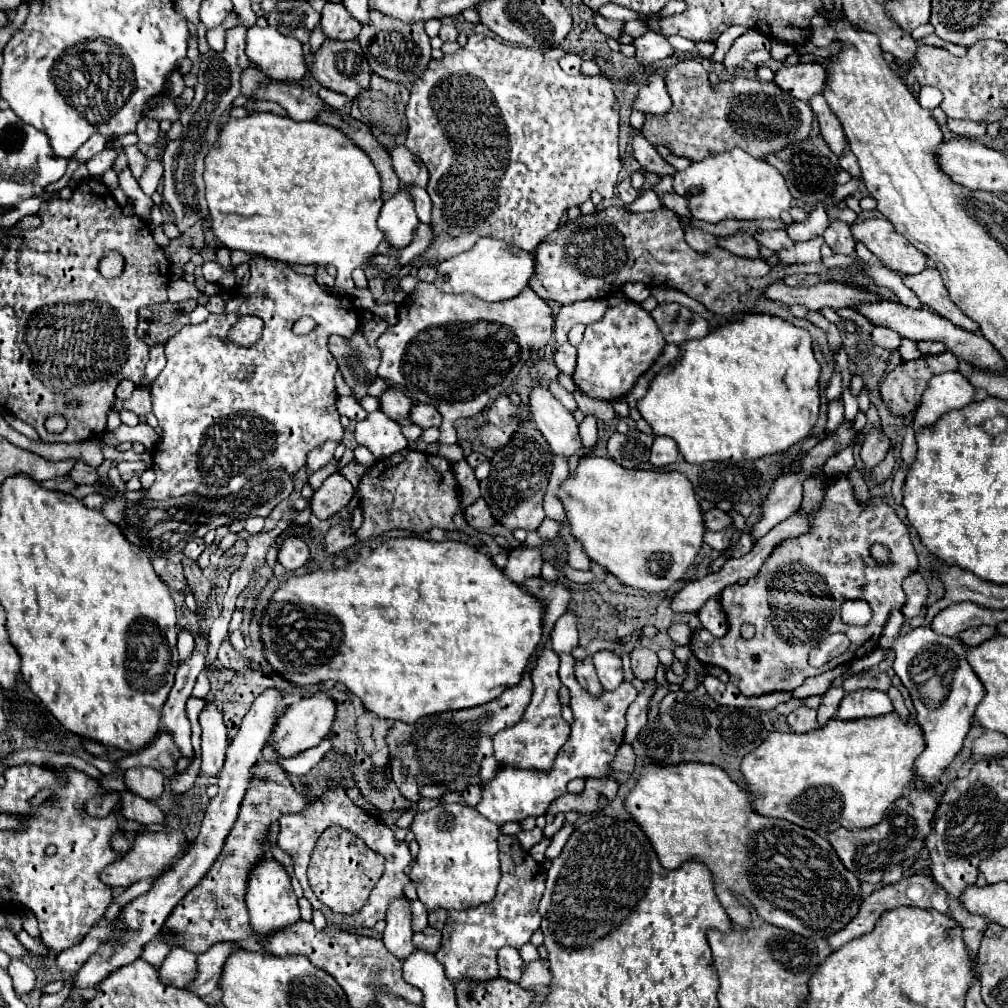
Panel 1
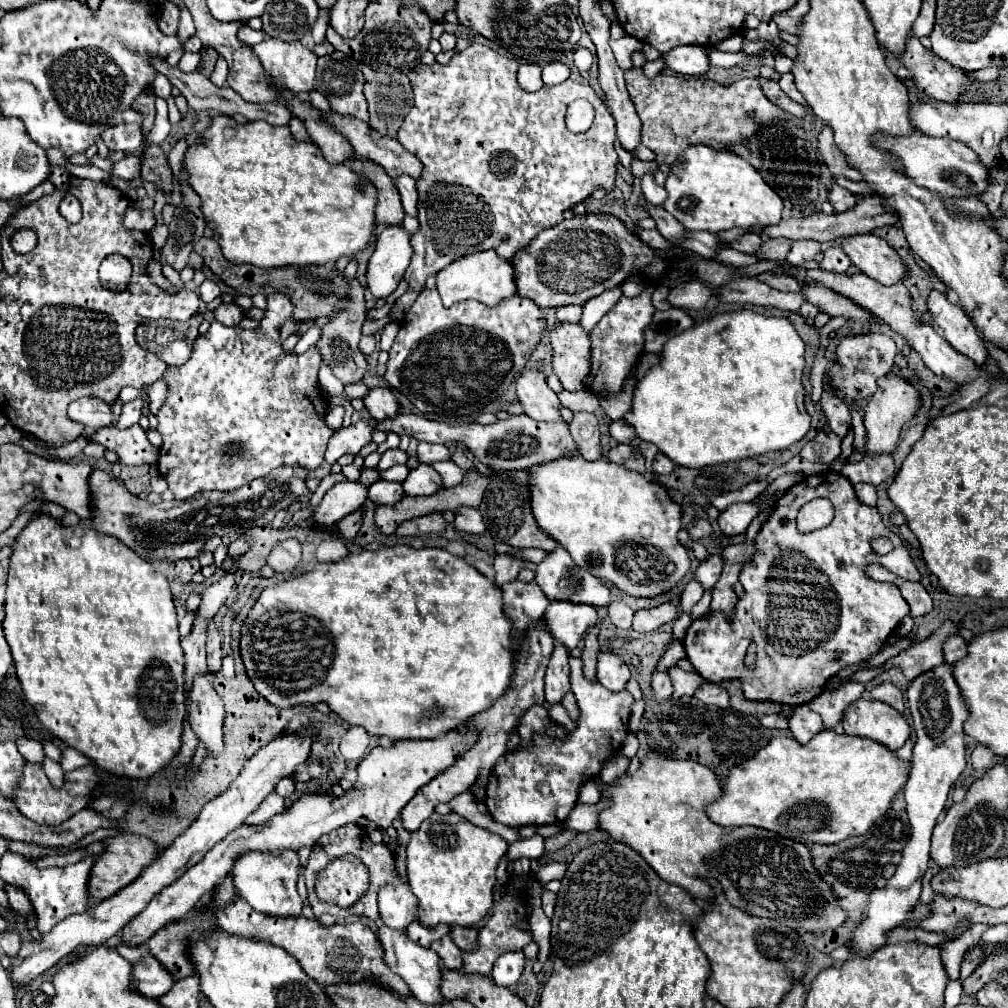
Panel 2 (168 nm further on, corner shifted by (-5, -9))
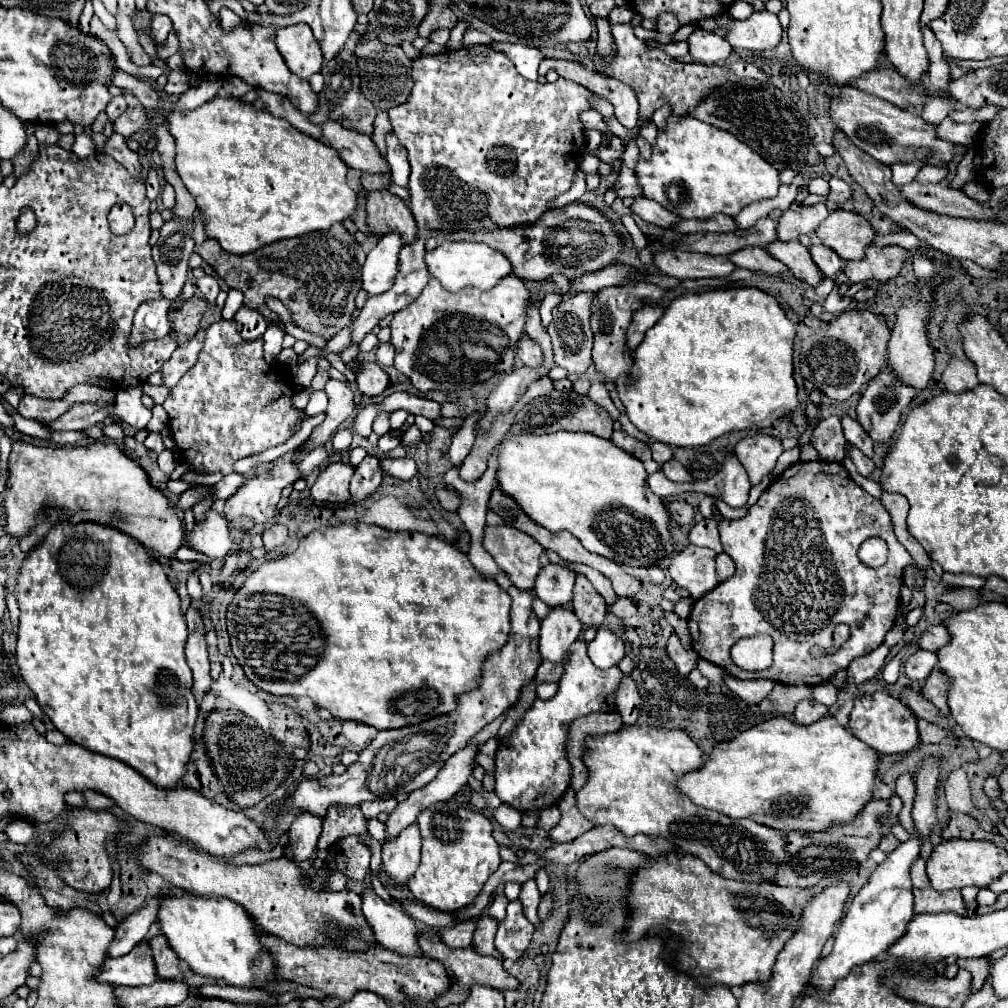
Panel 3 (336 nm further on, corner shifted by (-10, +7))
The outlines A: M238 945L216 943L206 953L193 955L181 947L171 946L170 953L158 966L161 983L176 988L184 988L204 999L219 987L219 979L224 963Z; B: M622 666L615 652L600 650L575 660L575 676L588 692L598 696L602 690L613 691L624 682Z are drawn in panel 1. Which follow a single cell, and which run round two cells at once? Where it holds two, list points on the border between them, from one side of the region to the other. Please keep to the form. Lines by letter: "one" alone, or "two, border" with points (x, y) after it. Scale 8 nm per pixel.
A: two, border (197, 956), (194, 967), (195, 974), (191, 981), (183, 987)
B: two, border (592, 655), (597, 678), (603, 689)

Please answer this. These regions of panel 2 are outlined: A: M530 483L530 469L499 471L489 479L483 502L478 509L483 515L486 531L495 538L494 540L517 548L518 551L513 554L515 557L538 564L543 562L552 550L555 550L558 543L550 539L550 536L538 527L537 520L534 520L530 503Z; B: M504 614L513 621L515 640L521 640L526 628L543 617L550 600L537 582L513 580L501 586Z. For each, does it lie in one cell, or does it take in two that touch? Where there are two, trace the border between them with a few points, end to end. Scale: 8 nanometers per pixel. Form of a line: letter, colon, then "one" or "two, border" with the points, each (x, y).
A: two, border (518, 549), (540, 547), (549, 553)
B: one

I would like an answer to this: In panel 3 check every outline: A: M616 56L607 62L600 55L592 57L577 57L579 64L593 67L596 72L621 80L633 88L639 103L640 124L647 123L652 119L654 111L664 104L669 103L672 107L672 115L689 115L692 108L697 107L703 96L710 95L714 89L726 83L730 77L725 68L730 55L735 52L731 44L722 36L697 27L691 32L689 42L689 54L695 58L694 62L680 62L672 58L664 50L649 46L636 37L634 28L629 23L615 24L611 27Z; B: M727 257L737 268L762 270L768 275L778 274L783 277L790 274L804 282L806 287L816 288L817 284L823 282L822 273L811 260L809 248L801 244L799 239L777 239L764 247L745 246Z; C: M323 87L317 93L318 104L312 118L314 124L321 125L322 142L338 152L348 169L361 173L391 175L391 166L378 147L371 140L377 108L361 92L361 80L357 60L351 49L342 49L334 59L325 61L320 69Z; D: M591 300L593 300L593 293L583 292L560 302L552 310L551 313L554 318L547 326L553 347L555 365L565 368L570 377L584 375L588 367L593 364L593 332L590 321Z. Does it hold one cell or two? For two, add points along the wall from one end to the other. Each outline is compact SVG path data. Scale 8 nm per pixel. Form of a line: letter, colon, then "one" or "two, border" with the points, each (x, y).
A: two, border (696, 61), (717, 63), (723, 66)
B: two, border (764, 247), (768, 253), (787, 268), (789, 273)
C: two, border (320, 124), (328, 119), (335, 120), (370, 137)
D: one

